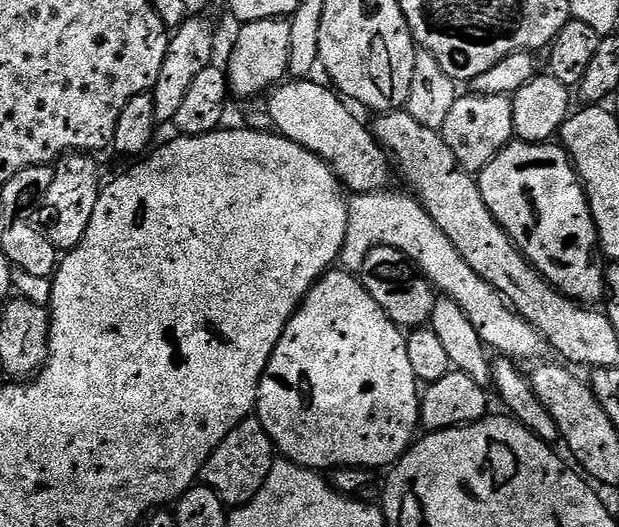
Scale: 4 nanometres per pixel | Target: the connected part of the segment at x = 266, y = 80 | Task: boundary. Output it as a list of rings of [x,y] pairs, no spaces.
[[[281,18],[242,23],[240,36],[226,67],[227,85],[234,97],[235,94],[239,98],[266,95],[288,77],[290,27],[290,21]]]

